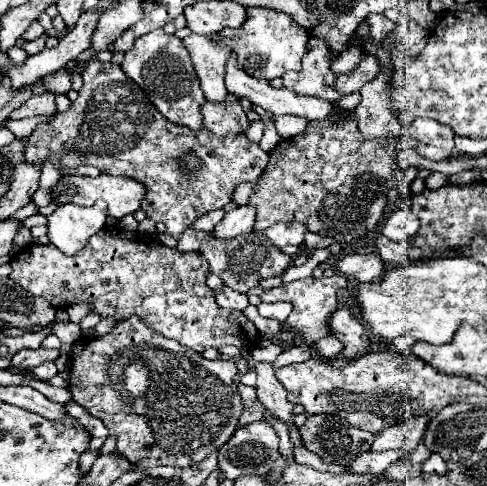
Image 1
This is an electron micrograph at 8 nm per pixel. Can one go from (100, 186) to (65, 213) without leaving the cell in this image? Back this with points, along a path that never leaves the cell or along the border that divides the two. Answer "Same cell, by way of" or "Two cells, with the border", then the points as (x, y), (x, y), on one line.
Two cells, with the border (67, 201), (69, 203), (74, 203), (78, 206), (83, 207), (90, 207), (93, 206), (97, 201), (104, 201), (107, 204), (108, 216)

